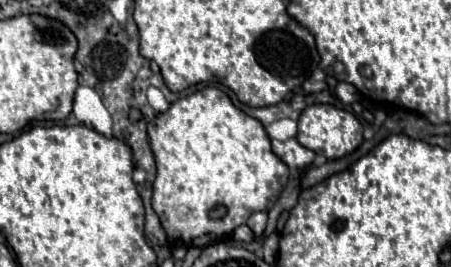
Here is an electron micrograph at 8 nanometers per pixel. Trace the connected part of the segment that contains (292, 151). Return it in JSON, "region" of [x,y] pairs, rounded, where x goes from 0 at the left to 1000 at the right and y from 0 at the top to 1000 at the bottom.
{"region":[[[605,521],[601,536],[605,536],[605,573],[645,633],[676,633],[698,596],[698,573],[667,551],[667,536],[659,536],[659,521],[641,521],[641,528]]]}

